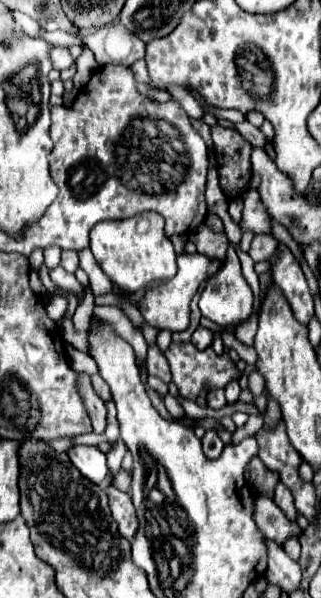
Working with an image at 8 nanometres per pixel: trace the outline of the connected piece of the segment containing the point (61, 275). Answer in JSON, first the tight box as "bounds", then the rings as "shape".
{"bounds":[49,266,84,304],"shape":[[[57,266],[49,272],[49,276],[56,286],[72,291],[78,299],[79,304],[81,303],[84,298],[82,293],[83,287],[78,282],[74,274],[68,273],[61,266]]]}

